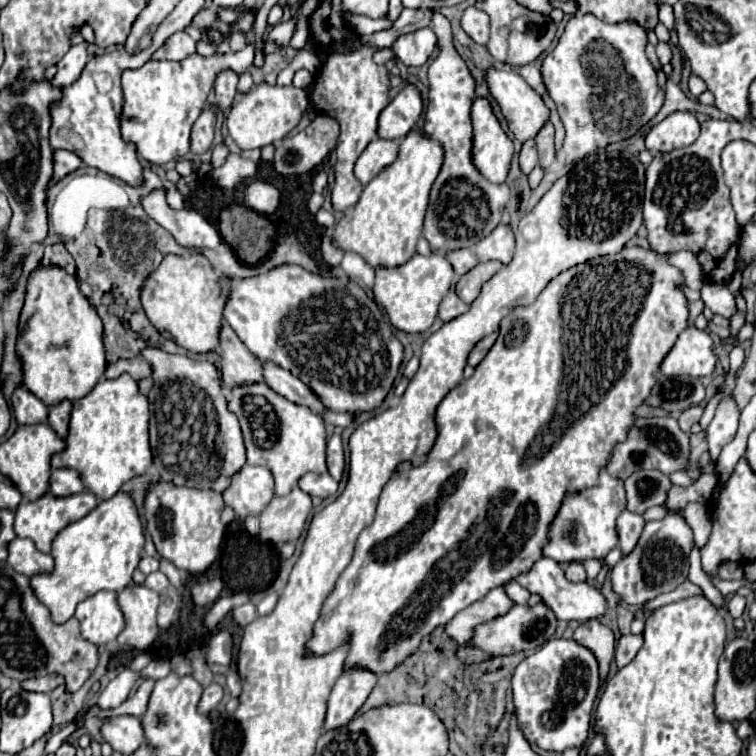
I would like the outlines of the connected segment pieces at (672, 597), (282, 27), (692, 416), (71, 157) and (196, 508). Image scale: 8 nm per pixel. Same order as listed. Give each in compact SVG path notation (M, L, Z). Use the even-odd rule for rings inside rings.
M684 581L678 589L656 597L652 603L648 603L648 607L656 609L660 605L668 605L668 603L674 603L674 601L680 601L680 599L688 599L688 597L694 597L694 595L702 595L702 589L698 585L694 585L694 583L690 583L690 581Z
M290 19L288 23L284 21L284 23L274 25L274 27L272 27L272 31L266 35L266 41L264 41L264 43L272 41L272 43L282 43L282 45L288 45L288 41L290 41L292 33L294 33L294 19Z
M694 405L694 407L686 409L686 411L682 411L682 415L678 417L680 429L684 429L686 433L690 433L690 427L692 427L694 423L698 423L698 421L700 421L702 413L704 413L704 407L702 407L702 405Z
M56 149L54 151L54 175L52 181L60 181L64 179L68 173L76 171L82 165L80 157L76 157L76 153L68 153L66 149Z
M162 479L148 485L144 495L146 529L152 535L156 551L160 557L172 561L180 569L186 569L188 573L204 573L218 557L218 549L224 537L224 525L220 521L222 509L224 501L220 493L212 489L172 485Z

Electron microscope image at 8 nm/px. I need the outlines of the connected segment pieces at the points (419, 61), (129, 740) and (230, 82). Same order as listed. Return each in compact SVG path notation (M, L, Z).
M424 27L424 29L418 29L414 33L406 33L406 35L400 35L392 49L396 53L396 57L406 65L406 67L420 67L428 61L432 49L436 47L436 35L434 35L434 41L432 41L432 29L430 27Z
M132 715L102 719L100 737L104 743L110 743L112 749L122 755L134 753L144 743L144 731L140 727L140 719Z
M224 69L222 73L218 73L218 77L214 81L214 93L216 93L218 107L222 111L232 105L232 101L236 97L236 85L238 85L238 75L232 69Z

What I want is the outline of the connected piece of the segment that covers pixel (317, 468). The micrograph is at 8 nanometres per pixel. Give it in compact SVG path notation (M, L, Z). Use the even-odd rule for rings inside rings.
M252 383L252 385L238 385L230 389L228 409L238 417L244 445L246 445L246 463L248 465L264 465L272 471L276 481L276 495L288 495L298 479L308 473L326 473L326 427L320 415L314 415L306 405L296 405L286 397L274 393L266 383Z

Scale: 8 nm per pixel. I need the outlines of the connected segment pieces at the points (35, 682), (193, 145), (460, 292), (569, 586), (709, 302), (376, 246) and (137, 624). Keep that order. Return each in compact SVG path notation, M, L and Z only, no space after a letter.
M52 673L52 675L44 675L44 677L36 677L36 679L26 679L22 683L22 687L26 691L40 691L40 693L50 693L52 689L56 689L58 685L64 683L64 677Z
M204 109L202 115L194 121L192 135L190 135L190 151L194 155L202 155L212 147L214 123L216 123L216 115L210 109Z
M488 261L488 263L478 263L472 271L468 271L464 277L458 279L456 283L456 295L466 303L472 305L474 299L478 297L482 285L502 267L498 261Z
M542 557L540 561L536 561L536 565L532 565L532 569L528 573L522 573L520 577L516 577L516 581L528 589L530 593L536 593L540 595L540 603L548 605L554 615L558 619L564 619L564 621L588 621L588 619L598 619L606 613L606 601L602 597L602 593L592 587L590 583L572 583L564 577L564 571L560 569L560 565L548 557Z
M704 283L702 289L700 289L700 297L702 297L704 305L712 309L712 313L722 315L726 319L732 319L732 315L738 311L736 309L736 299L726 285Z
M412 129L402 141L400 141L400 151L398 157L392 165L384 167L362 191L360 201L352 207L352 211L346 211L344 217L336 223L334 229L334 243L344 249L344 251L354 251L362 255L372 267L398 267L406 263L414 253L416 253L416 241L422 235L422 221L424 213L428 209L428 195L430 187L436 181L440 167L444 163L444 149L438 141L430 141L422 131Z
M128 585L118 593L118 605L124 613L126 627L118 641L132 649L148 649L158 635L156 609L160 597L144 585Z

